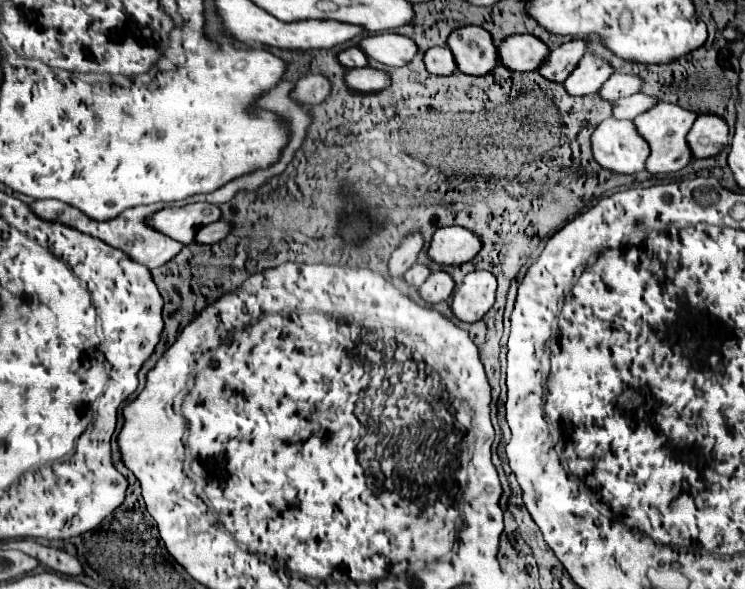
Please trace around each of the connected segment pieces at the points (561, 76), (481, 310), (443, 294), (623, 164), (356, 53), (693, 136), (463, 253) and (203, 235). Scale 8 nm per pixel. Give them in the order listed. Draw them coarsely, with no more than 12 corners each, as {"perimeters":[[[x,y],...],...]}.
{"perimeters":[[[570,40],[546,56],[540,76],[564,82],[586,52],[584,40]],[[470,272],[452,294],[452,314],[478,322],[494,304],[496,278]],[[434,272],[420,286],[428,304],[448,300],[454,280],[446,272]],[[630,120],[590,136],[594,162],[616,174],[644,170],[648,144]],[[360,48],[338,52],[338,62],[344,68],[360,68],[368,64]],[[700,114],[686,136],[692,158],[716,156],[728,124]],[[460,226],[434,232],[426,254],[460,266],[478,254],[480,238]],[[224,220],[200,228],[196,244],[216,244],[228,232],[230,224]]]}

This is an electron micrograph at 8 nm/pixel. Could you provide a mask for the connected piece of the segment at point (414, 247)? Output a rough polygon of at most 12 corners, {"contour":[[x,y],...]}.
{"contour":[[420,234],[402,240],[388,262],[388,276],[402,276],[422,250]]}

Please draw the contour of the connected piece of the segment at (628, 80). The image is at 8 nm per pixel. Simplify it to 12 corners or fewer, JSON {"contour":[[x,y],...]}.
{"contour":[[612,74],[598,90],[602,100],[614,102],[640,92],[640,76]]}

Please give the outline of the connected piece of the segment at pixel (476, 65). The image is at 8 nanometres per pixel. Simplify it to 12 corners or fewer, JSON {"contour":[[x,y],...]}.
{"contour":[[484,28],[450,32],[462,74],[484,76],[498,66],[496,44]]}

